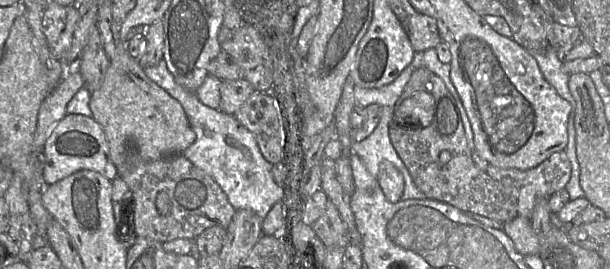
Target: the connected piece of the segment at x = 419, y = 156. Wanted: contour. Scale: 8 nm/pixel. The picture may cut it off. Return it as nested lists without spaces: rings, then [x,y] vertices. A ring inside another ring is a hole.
[[[420,67],[412,73],[399,99],[405,100],[418,91],[429,92],[434,98],[434,115],[430,125],[425,128],[402,125],[396,121],[394,113],[389,127],[390,140],[417,188],[427,198],[449,203],[463,211],[471,211],[502,224],[516,218],[517,190],[506,187],[476,165],[468,146],[460,110],[444,81],[426,67]],[[444,150],[452,154],[447,164],[442,164],[439,160],[439,155]]]

